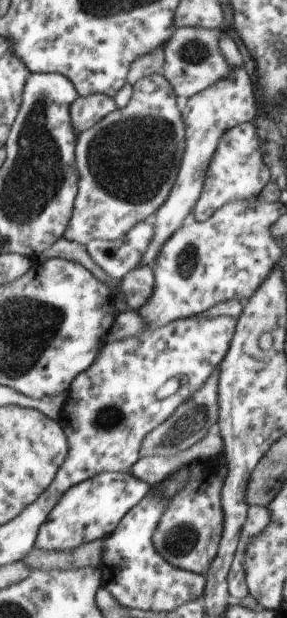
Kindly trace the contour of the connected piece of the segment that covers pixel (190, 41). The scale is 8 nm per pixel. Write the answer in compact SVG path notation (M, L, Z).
M183 26L175 29L171 39L164 45L162 75L173 86L179 97L188 97L207 89L218 79L228 76L230 67L220 54L218 41L222 29L202 28L201 26Z

